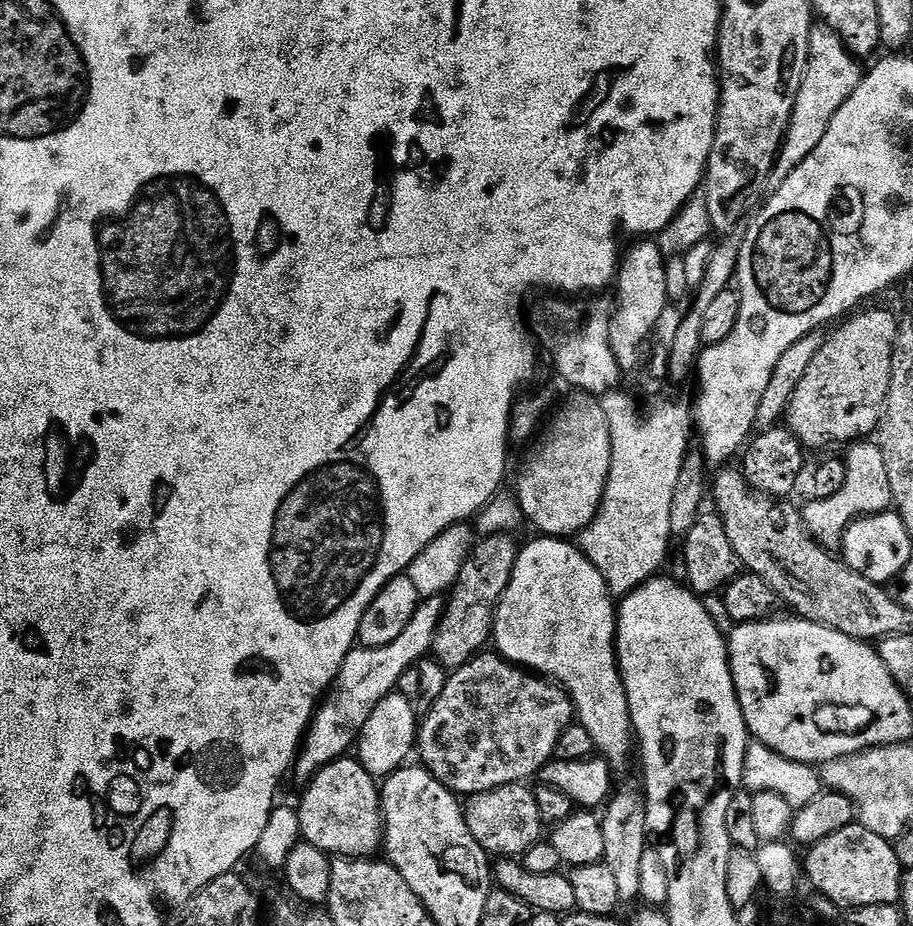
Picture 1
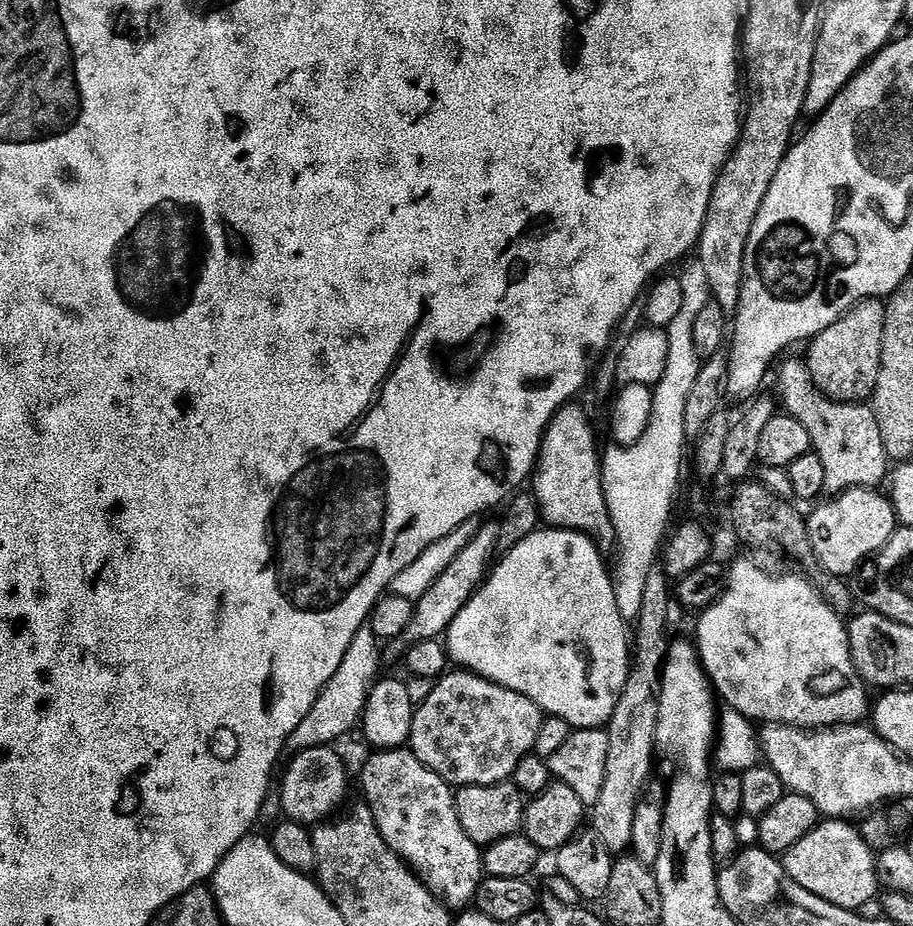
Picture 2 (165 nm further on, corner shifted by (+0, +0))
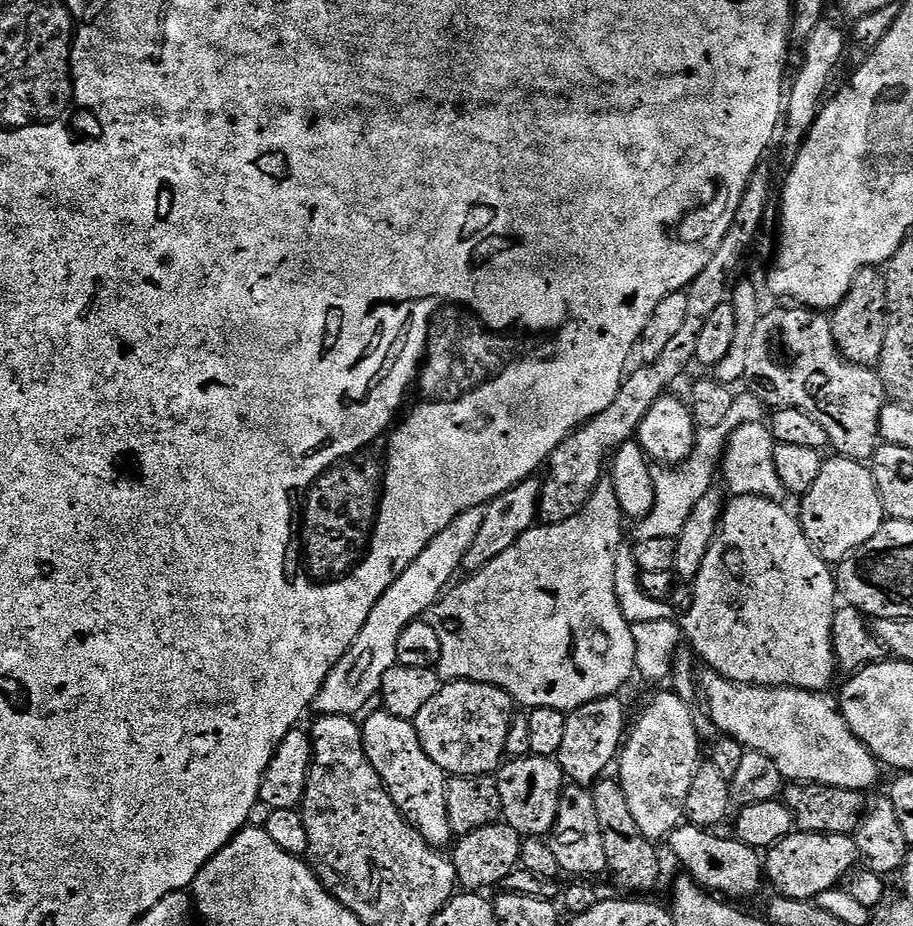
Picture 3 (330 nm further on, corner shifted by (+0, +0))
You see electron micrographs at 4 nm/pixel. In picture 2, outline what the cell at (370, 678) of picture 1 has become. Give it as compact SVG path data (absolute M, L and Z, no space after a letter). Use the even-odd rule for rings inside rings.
M494 522L494 524L485 523L476 531L474 538L470 538L470 542L462 546L462 551L455 556L454 562L450 562L450 566L446 566L446 571L439 576L438 582L434 582L434 586L430 586L430 590L426 590L426 594L415 601L413 617L410 618L408 628L402 632L408 644L417 644L419 640L435 640L447 633L454 618L458 618L464 603L484 583L494 564L496 547L501 547L501 544L500 524Z

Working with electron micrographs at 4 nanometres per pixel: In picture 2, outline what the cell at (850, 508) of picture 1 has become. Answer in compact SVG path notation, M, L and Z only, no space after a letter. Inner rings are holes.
M803 359L788 360L780 368L780 396L779 403L787 415L798 418L806 430L810 430L812 446L818 458L822 458L822 470L826 470L827 487L835 490L847 490L857 487L861 482L880 480L889 475L890 457L886 446L882 442L882 430L878 430L878 418L871 407L864 402L841 402L827 392L817 388L812 380L812 372Z

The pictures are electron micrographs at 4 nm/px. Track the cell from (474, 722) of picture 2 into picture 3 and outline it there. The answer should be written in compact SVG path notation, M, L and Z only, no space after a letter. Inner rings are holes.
M453 680L437 690L422 706L422 710L419 710L414 719L418 742L422 750L426 750L430 762L434 762L449 777L491 777L505 759L504 747L507 746L508 735L512 732L512 708L514 709L514 701L509 692L503 692L492 684L479 684L476 680Z

